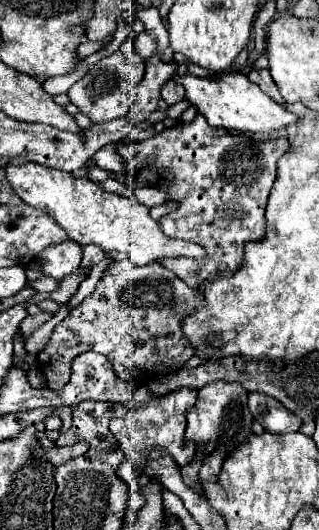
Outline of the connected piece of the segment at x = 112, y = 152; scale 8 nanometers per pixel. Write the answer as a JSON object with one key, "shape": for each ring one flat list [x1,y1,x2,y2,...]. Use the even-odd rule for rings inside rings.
{"shape":[[107,145,101,151,97,151,95,153,95,159,97,159,97,165,103,167,103,169,107,169,107,171,117,171,117,173,123,173,125,171,125,161,117,153,115,145]]}

